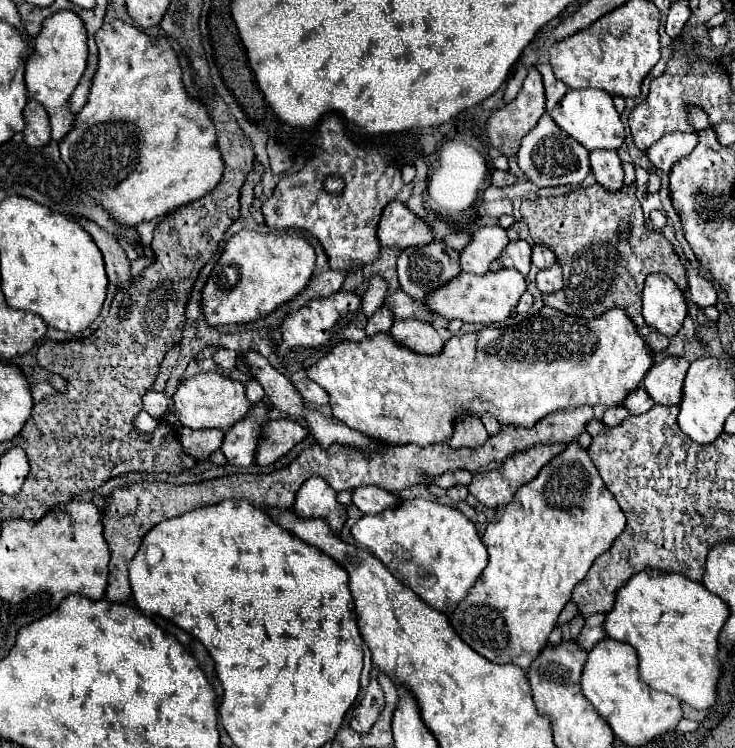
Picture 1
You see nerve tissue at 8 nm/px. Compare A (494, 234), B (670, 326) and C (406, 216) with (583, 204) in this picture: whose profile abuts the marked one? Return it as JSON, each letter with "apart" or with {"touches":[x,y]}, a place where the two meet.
{"A":"apart","B":{"touches":[641,300]},"C":"apart"}

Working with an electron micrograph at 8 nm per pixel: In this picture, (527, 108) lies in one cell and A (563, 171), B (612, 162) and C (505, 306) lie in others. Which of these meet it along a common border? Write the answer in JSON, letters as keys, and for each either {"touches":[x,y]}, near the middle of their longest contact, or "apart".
{"A":{"touches":[527,133]},"B":"apart","C":"apart"}

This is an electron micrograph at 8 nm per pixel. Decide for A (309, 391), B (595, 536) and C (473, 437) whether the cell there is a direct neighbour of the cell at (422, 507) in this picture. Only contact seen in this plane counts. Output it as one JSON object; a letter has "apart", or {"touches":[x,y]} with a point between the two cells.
{"A":"apart","B":{"touches":[478,576]},"C":"apart"}

